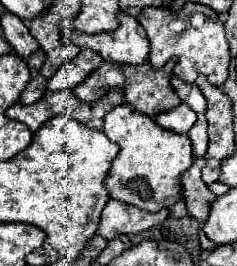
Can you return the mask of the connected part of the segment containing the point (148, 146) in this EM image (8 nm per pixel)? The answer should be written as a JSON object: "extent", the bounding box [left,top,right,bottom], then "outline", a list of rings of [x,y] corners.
{"extent":[103,104,197,212],"outline":[[[119,104],[111,112],[107,112],[103,122],[103,132],[107,134],[109,140],[117,142],[121,148],[105,180],[107,194],[113,200],[119,200],[149,212],[159,212],[161,208],[179,200],[181,196],[179,178],[193,164],[191,140],[183,134],[187,134],[195,122],[197,122],[197,114],[185,104],[179,104],[177,108],[171,108],[159,114],[155,120],[137,112],[129,104]]]}

